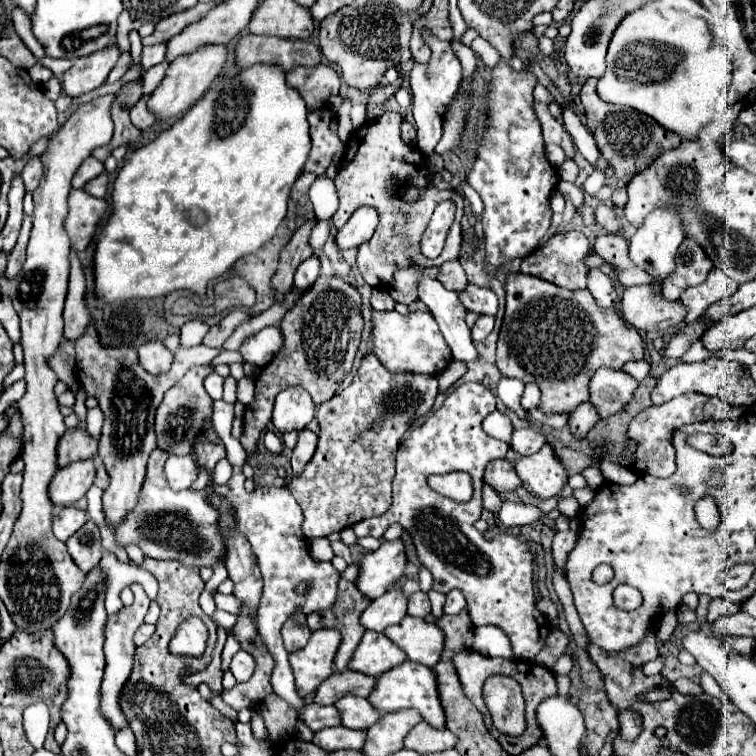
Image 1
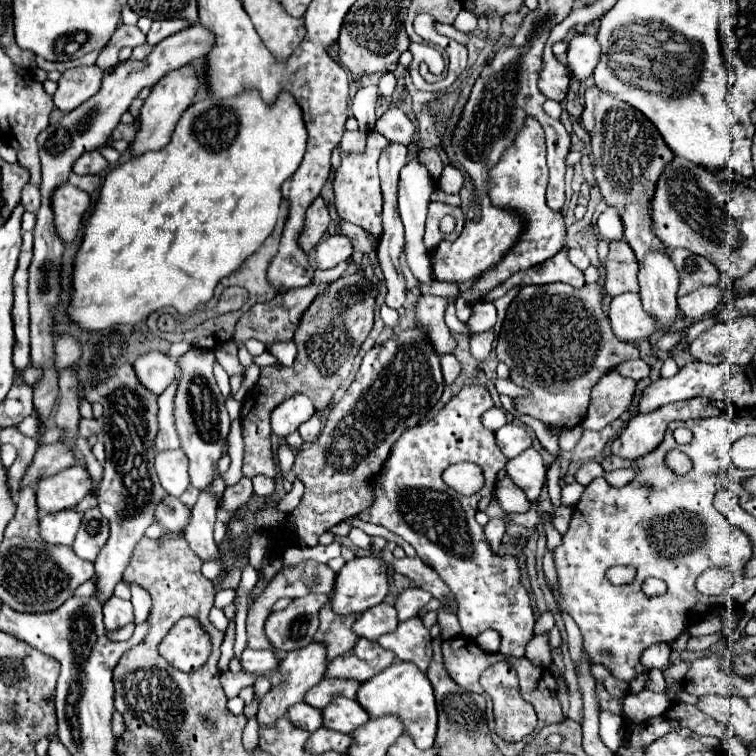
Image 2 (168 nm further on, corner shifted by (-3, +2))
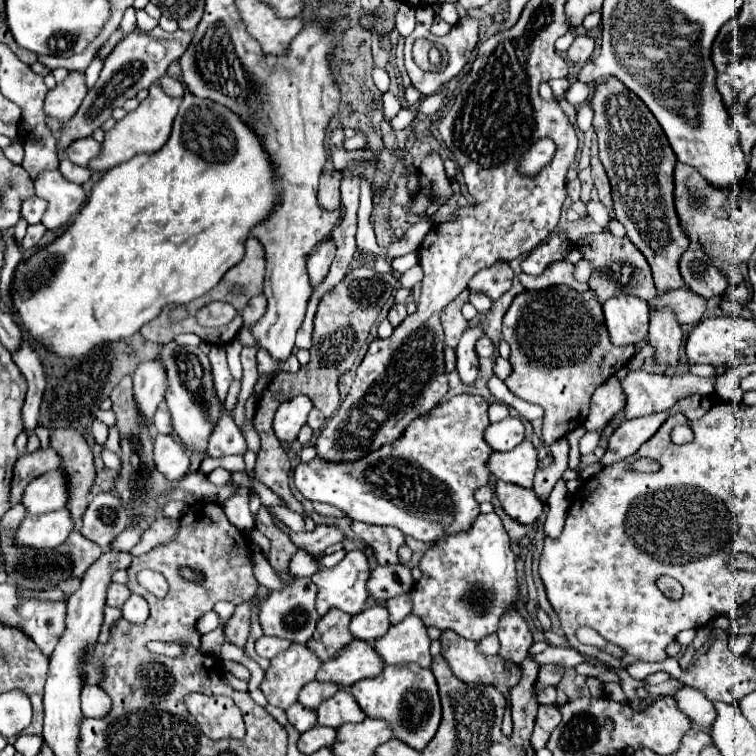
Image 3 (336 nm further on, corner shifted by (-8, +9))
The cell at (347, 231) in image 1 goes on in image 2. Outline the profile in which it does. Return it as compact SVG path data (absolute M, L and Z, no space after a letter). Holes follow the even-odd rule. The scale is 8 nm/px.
M329 236L327 240L319 242L317 252L315 252L315 260L317 260L317 268L319 270L329 270L333 266L337 266L339 262L347 260L353 252L353 244L347 236Z

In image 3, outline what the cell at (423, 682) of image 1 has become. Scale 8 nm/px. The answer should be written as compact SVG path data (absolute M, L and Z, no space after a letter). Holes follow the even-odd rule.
M416 663L386 665L378 677L358 681L350 687L350 693L368 717L386 719L394 729L394 737L406 745L422 751L434 737L440 725L440 697L434 673Z

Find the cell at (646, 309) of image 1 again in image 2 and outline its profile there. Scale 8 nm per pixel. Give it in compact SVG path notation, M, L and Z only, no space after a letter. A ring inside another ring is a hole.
M619 294L609 304L609 320L613 334L623 340L637 344L641 338L649 338L655 332L655 322L643 310L637 294Z

